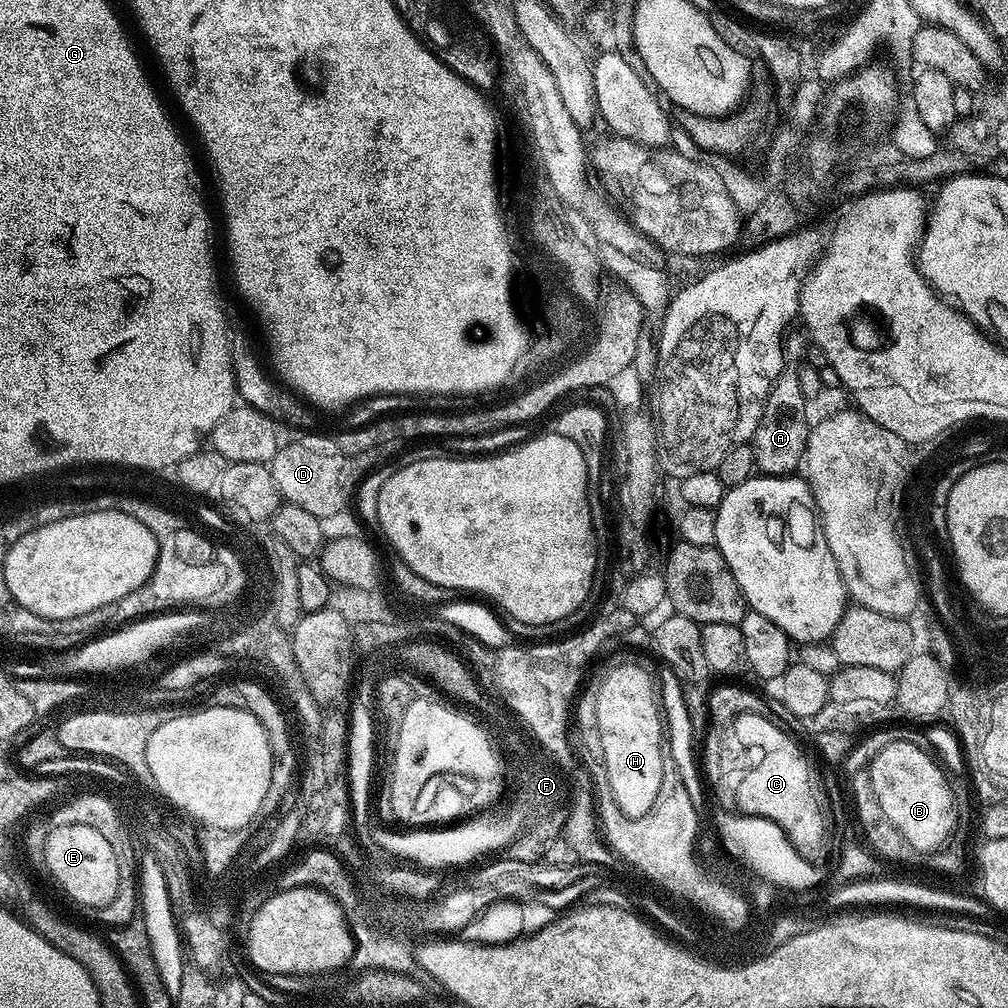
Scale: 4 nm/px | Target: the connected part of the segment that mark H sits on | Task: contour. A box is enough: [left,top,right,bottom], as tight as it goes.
[598,662,666,819]

